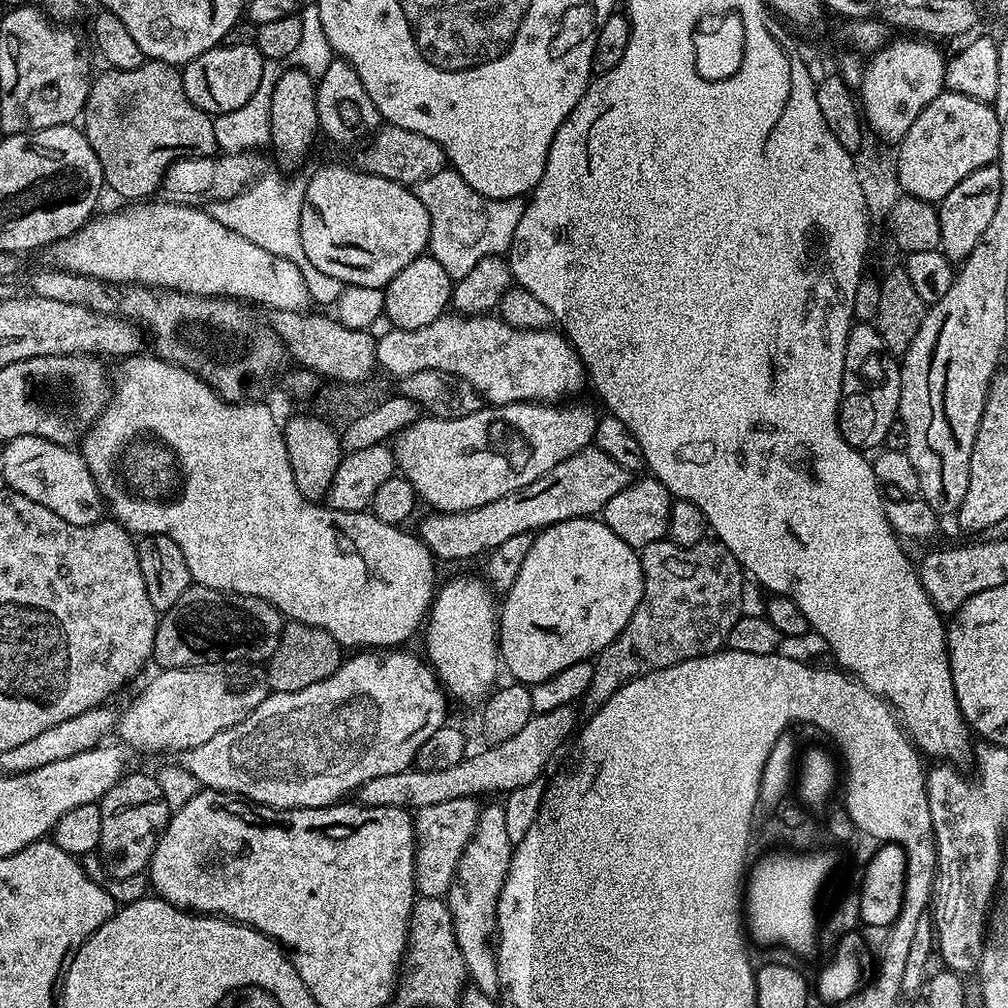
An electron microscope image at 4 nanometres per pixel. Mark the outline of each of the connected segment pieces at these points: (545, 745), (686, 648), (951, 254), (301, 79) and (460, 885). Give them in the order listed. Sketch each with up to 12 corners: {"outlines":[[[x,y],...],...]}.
{"outlines":[[[569,706],[446,770],[411,768],[357,789],[368,808],[414,812],[510,793],[545,775],[577,731]],[[639,549],[642,602],[595,657],[597,712],[635,676],[725,647],[721,549]],[[995,164],[966,174],[939,201],[940,246],[962,262],[1002,194]],[[289,66],[270,98],[270,148],[286,173],[320,132],[316,80]],[[485,807],[448,909],[471,987],[499,997],[496,907],[513,845]]]}

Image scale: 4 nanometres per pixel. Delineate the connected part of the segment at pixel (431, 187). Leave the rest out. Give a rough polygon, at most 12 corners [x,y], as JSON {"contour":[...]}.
{"contour":[[455,170],[415,185],[427,251],[458,281],[507,253],[525,201],[487,200]]}

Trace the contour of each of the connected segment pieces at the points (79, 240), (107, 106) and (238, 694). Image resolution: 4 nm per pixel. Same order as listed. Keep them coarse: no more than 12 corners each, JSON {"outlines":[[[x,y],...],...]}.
{"outlines":[[[132,202],[50,244],[53,269],[309,307],[294,262],[190,204]],[[175,64],[108,68],[82,131],[105,185],[148,198],[213,117]],[[263,667],[165,668],[118,720],[140,752],[190,751],[268,697]]]}

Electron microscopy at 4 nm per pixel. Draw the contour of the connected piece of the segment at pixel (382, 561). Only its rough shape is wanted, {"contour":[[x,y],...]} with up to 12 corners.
{"contour":[[129,356],[79,445],[196,584],[392,650],[419,535],[305,498],[267,403]]}

